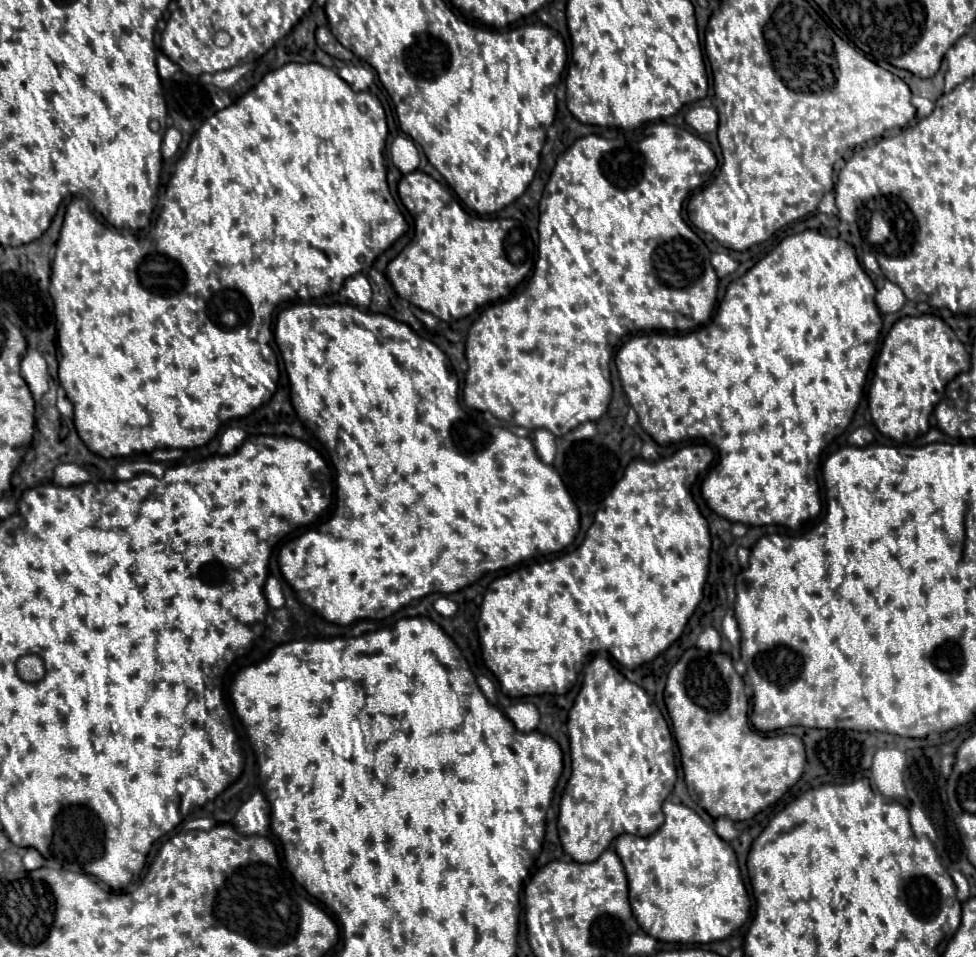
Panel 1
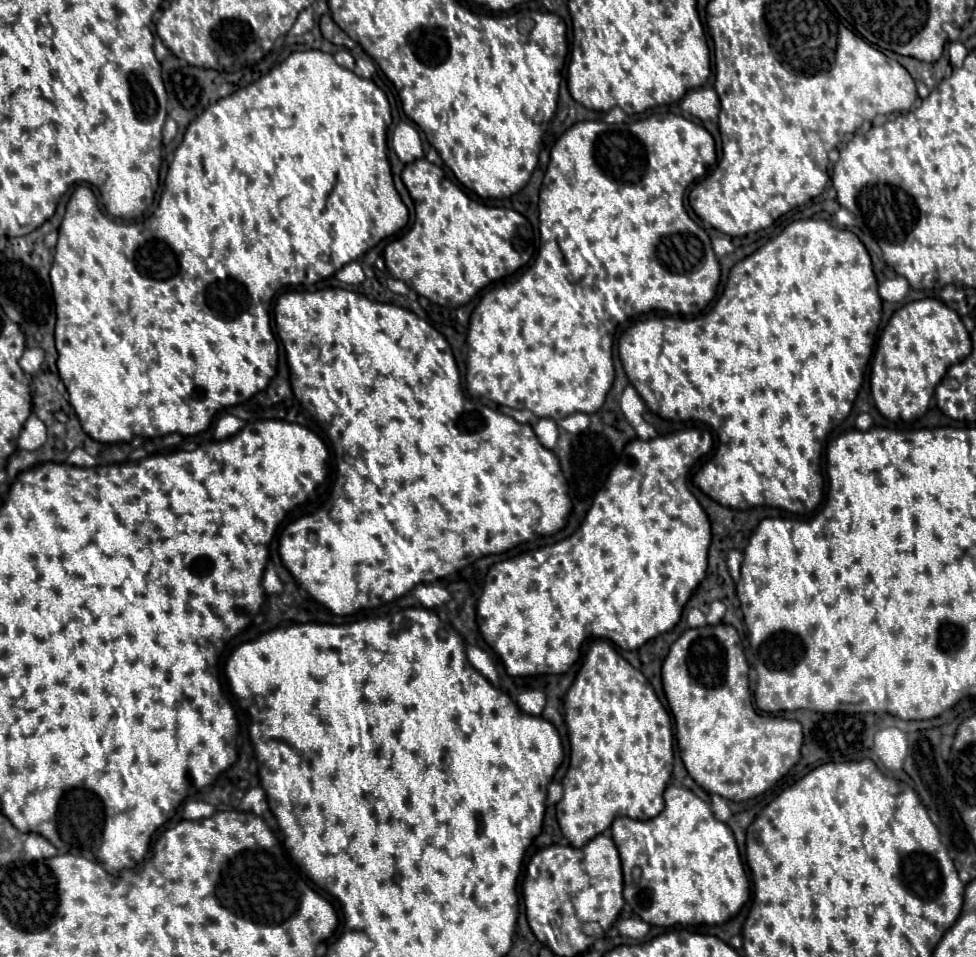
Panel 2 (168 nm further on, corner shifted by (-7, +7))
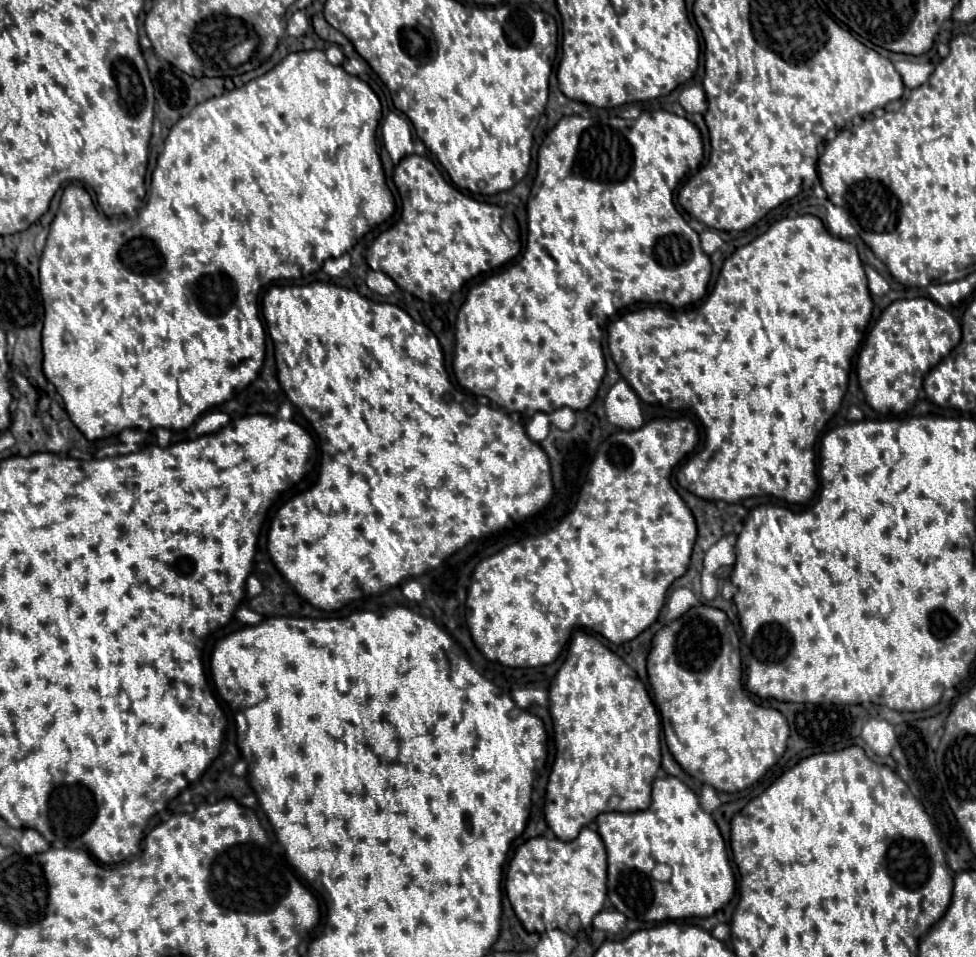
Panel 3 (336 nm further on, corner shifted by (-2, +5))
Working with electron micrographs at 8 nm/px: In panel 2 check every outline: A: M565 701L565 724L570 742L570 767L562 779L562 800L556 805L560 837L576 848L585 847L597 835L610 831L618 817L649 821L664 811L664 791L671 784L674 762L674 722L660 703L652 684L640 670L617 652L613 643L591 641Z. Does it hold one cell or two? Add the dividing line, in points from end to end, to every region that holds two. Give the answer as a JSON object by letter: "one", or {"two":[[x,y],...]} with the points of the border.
{"A":"one"}

